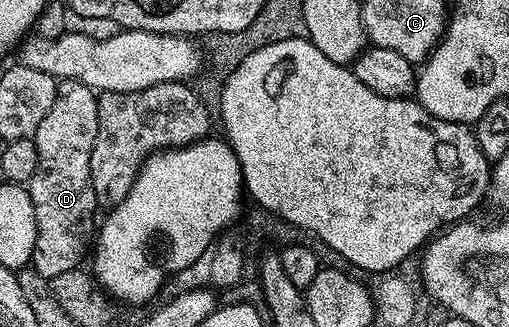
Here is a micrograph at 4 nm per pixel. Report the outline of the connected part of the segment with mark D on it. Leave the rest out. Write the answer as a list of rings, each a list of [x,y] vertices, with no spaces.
[[[75,79],[59,82],[58,92],[52,101],[52,109],[44,113],[44,121],[32,137],[36,145],[38,160],[36,173],[30,178],[28,190],[32,197],[32,209],[36,213],[36,249],[32,260],[32,269],[50,280],[69,270],[83,266],[82,258],[87,258],[92,247],[92,236],[96,231],[94,211],[99,210],[98,198],[92,189],[92,145],[96,145],[98,136],[98,95],[88,85]]]

